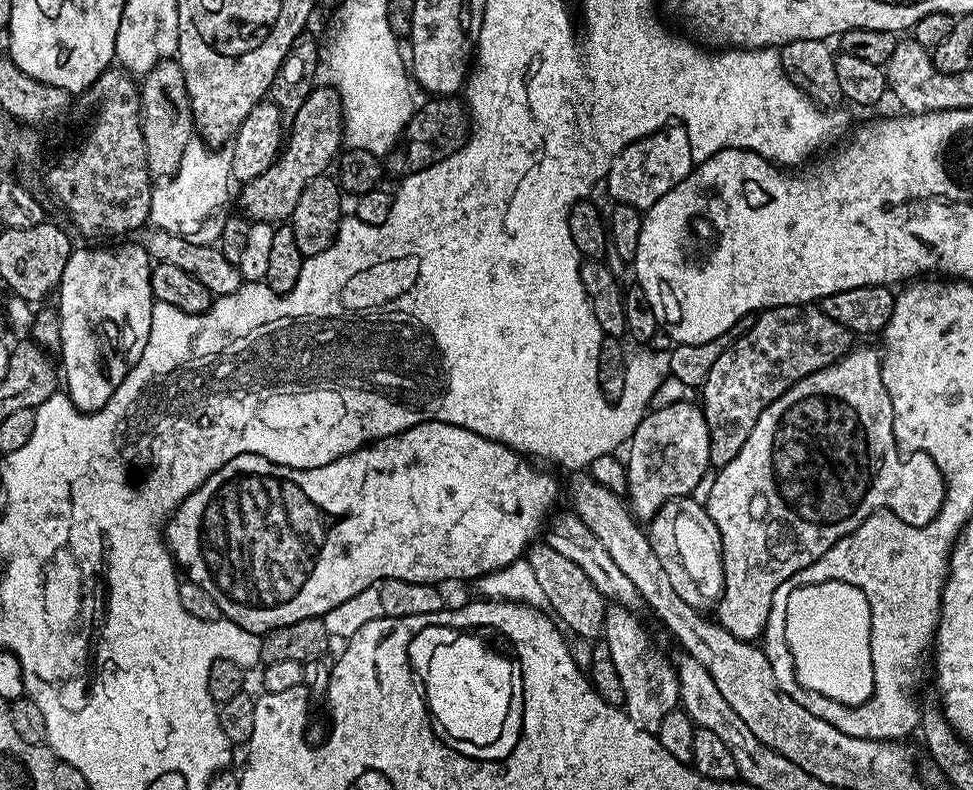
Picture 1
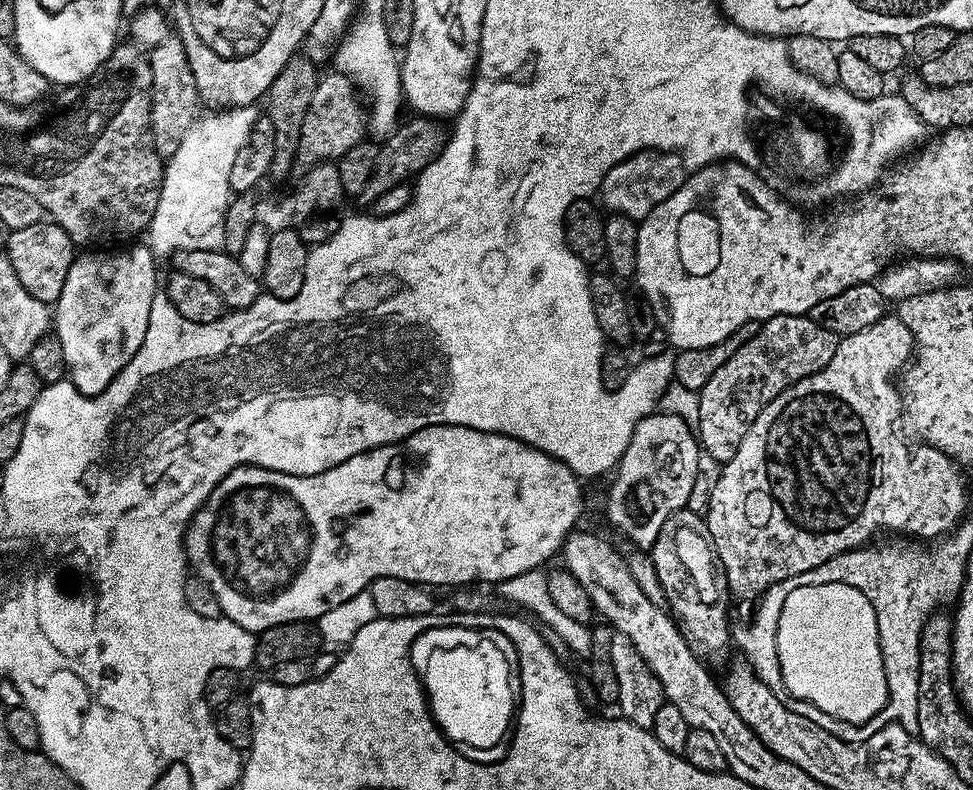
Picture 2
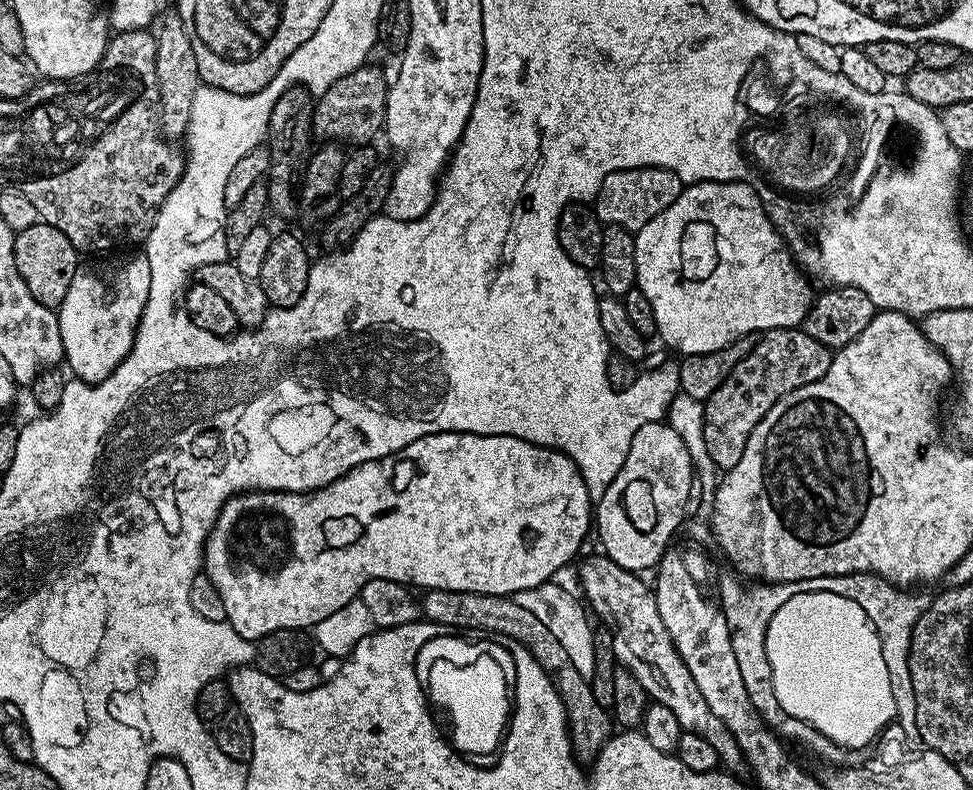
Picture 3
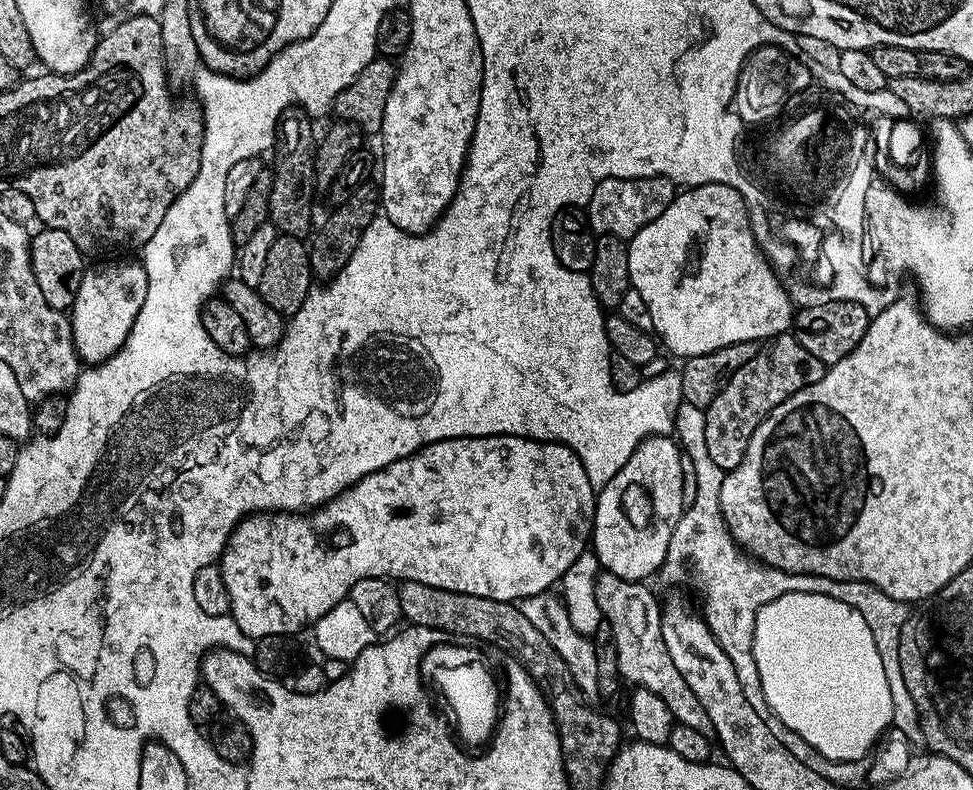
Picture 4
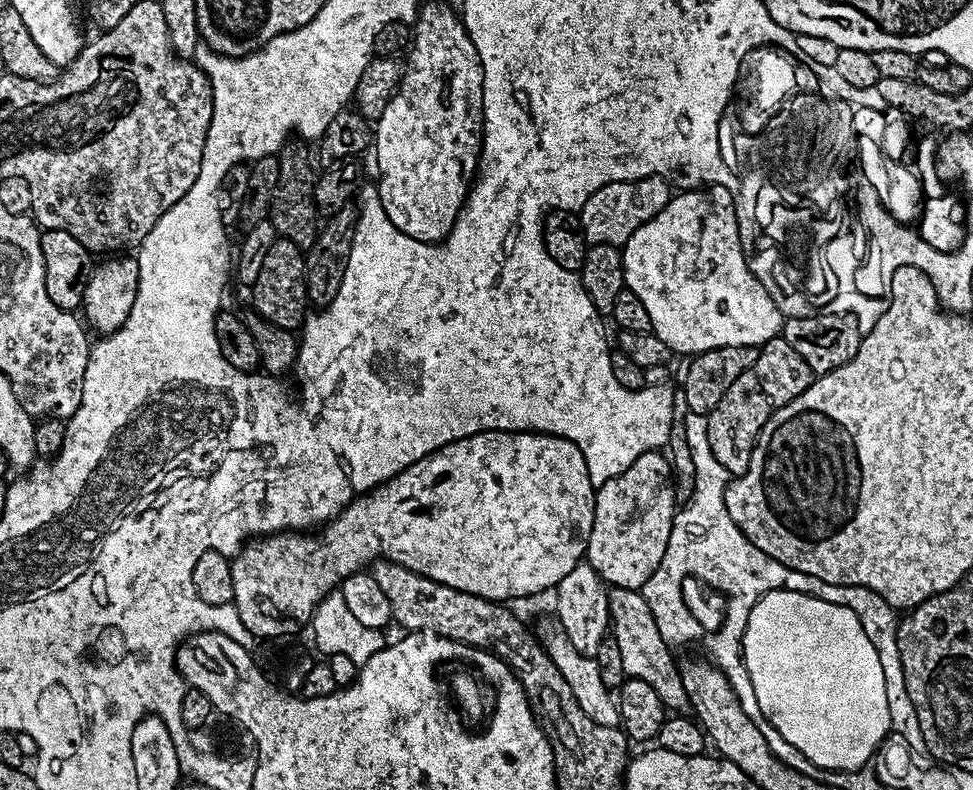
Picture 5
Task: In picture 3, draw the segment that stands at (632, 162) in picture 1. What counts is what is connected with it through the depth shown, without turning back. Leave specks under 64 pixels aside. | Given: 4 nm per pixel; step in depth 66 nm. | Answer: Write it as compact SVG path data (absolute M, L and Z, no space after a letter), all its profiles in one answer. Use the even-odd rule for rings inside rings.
M617 168L614 174L606 174L600 189L594 193L594 211L601 224L617 224L635 234L642 226L646 226L646 222L650 222L650 218L662 214L662 210L666 210L666 206L670 206L670 202L674 202L674 198L678 198L680 192L682 182L680 177L672 173L671 168Z

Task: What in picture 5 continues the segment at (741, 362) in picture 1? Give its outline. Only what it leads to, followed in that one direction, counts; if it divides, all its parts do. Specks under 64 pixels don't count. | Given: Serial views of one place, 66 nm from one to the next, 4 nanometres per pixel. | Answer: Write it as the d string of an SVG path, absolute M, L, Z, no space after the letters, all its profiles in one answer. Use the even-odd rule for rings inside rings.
M783 335L762 345L754 366L738 374L734 386L722 394L722 402L718 402L718 406L714 406L714 410L707 415L710 448L714 457L728 471L729 477L746 474L762 426L766 426L769 418L779 408L786 406L786 402L794 402L798 394L805 392L813 379L814 374L810 366L806 366L802 354L798 354L798 350L794 350L794 346L790 346Z

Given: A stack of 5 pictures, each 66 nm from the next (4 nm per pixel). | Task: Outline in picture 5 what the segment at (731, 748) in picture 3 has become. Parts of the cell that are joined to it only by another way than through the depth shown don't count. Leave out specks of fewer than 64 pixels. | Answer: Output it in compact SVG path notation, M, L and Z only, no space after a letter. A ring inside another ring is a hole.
M612 588L608 593L610 632L615 637L618 648L622 652L622 665L628 678L650 682L658 698L662 698L665 709L684 710L689 707L686 690L683 689L680 669L677 662L672 661L673 649L662 640L658 625L643 591L635 588Z

